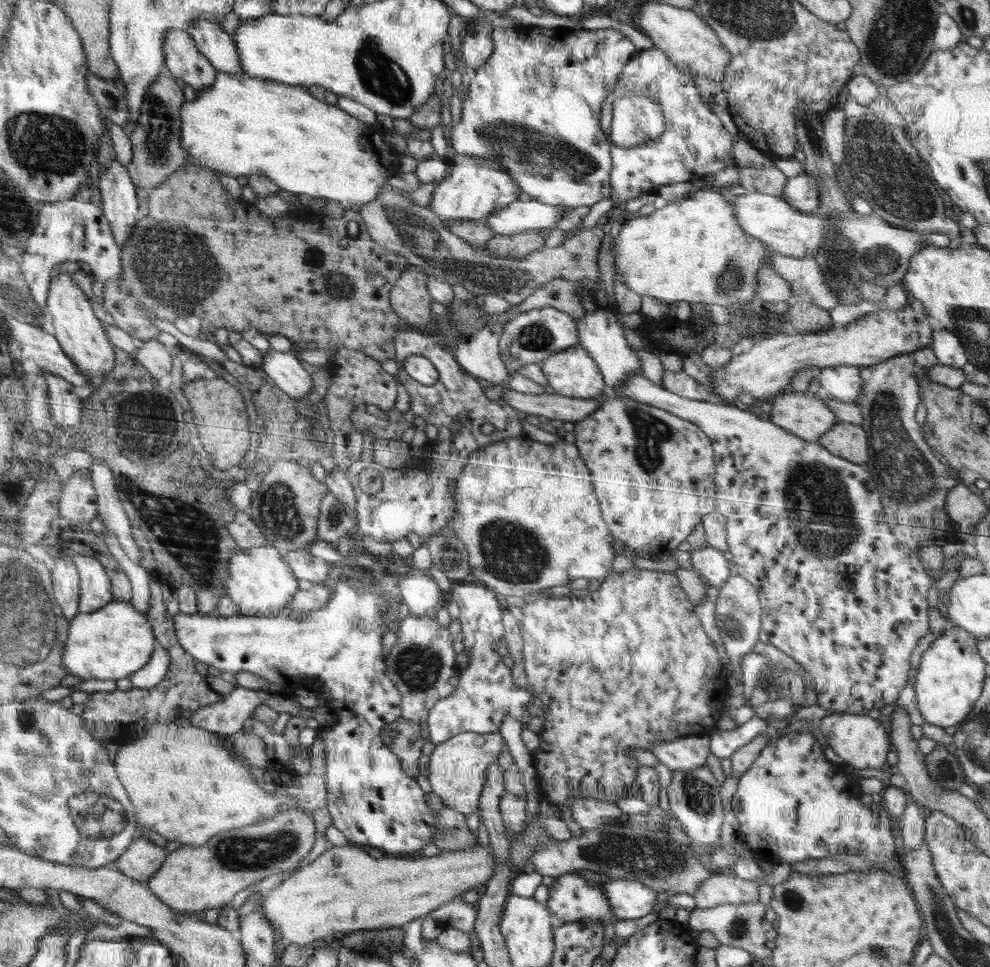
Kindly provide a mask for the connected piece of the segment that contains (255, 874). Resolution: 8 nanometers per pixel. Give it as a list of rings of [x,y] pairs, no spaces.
[[[286,807],[278,816],[248,828],[221,832],[214,836],[216,840],[203,845],[182,845],[168,853],[163,865],[146,885],[176,912],[196,913],[220,908],[250,884],[295,868],[314,846],[314,830],[312,816],[298,808]]]

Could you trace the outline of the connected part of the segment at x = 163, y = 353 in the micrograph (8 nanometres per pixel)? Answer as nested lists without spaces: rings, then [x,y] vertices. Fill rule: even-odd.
[[[152,339],[139,343],[136,352],[130,354],[155,378],[160,379],[165,374],[169,374],[172,368],[172,356],[166,347]]]

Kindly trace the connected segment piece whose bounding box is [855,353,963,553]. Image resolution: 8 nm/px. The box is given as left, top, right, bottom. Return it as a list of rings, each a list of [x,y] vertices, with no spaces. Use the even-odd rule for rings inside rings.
[[[906,353],[859,367],[863,391],[855,398],[855,403],[863,416],[860,425],[869,440],[869,460],[864,468],[880,492],[884,522],[904,546],[920,553],[931,546],[942,547],[963,539],[958,535],[958,525],[945,510],[947,496],[961,482],[928,447],[914,417],[921,402],[914,366],[912,353]]]

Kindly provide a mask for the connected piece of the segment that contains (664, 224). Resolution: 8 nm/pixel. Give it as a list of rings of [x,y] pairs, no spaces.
[[[710,186],[701,189],[695,189],[695,191],[690,194],[685,199],[668,202],[661,209],[655,209],[652,214],[648,216],[626,216],[622,229],[620,230],[618,236],[614,239],[614,268],[617,276],[624,279],[624,284],[641,296],[647,294],[648,296],[654,296],[658,300],[666,302],[671,306],[674,302],[680,302],[680,300],[685,300],[686,302],[702,302],[702,303],[714,303],[720,306],[725,306],[729,308],[742,308],[742,306],[748,307],[748,302],[757,295],[757,270],[764,265],[767,265],[768,258],[770,258],[770,251],[768,251],[767,246],[757,238],[746,234],[736,222],[735,212],[731,202],[726,201],[722,195],[714,190],[710,189]]]

